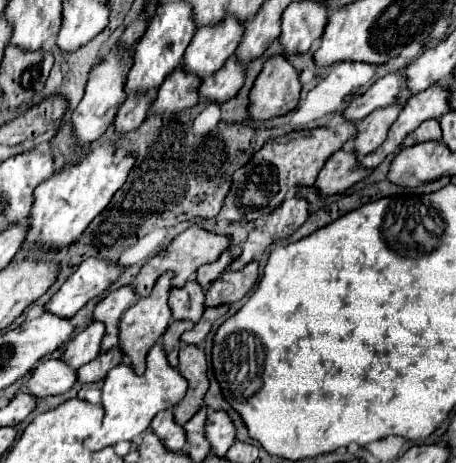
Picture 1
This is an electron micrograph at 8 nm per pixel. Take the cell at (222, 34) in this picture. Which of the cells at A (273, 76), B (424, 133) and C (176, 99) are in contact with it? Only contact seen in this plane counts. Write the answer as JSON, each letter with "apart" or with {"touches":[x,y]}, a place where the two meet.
{"A":"apart","B":"apart","C":{"touches":[189,73]}}

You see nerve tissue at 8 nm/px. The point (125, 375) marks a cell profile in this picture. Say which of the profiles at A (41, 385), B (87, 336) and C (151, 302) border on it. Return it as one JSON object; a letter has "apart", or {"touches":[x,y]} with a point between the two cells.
{"A":"apart","B":"apart","C":{"touches":[145,361]}}

